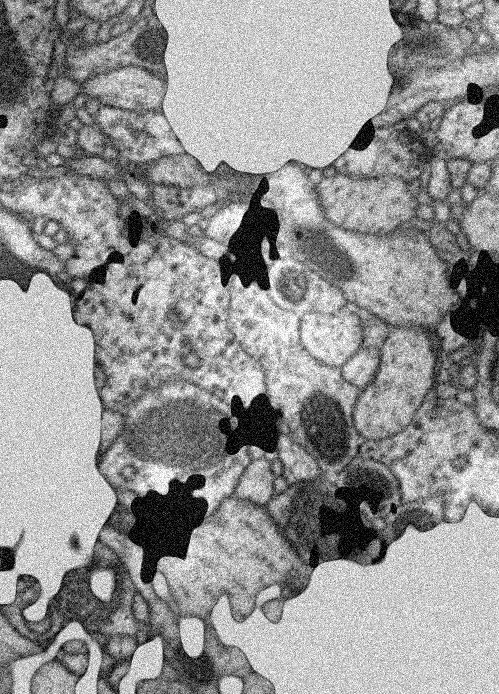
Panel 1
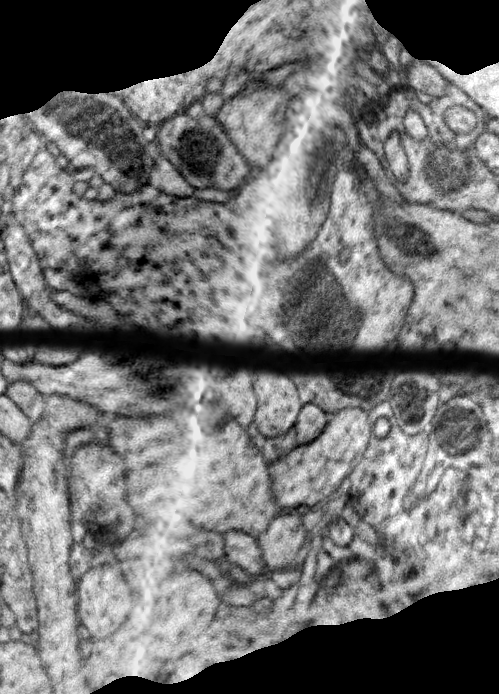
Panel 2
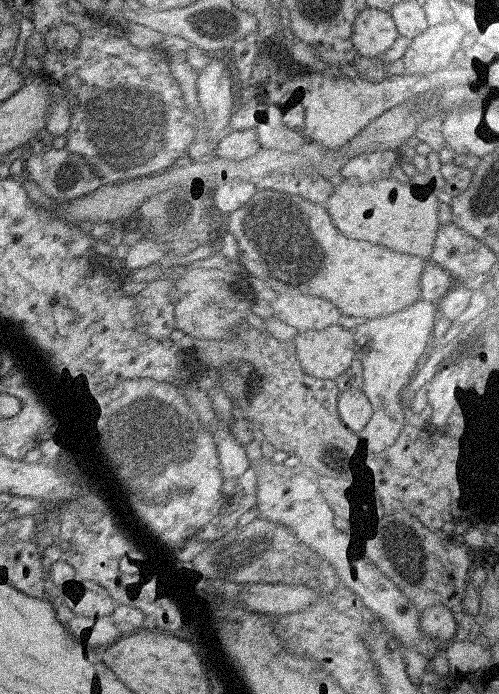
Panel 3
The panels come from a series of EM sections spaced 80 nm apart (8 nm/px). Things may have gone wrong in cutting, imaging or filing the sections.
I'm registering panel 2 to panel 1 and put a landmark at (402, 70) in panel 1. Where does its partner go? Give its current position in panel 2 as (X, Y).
(28, 543)

